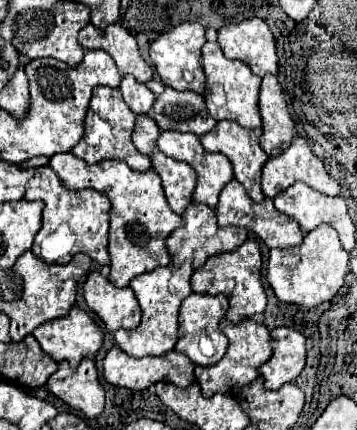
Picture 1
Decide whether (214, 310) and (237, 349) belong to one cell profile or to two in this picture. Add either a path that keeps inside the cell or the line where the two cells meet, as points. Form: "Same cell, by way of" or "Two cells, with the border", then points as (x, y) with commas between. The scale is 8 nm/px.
Two cells, with the border (195, 367), (211, 366), (224, 357), (228, 349), (229, 340), (220, 330), (219, 323), (225, 317)

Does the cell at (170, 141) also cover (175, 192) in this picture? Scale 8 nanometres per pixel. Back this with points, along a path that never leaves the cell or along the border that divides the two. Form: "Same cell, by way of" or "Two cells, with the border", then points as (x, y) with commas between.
Two cells, with the border (157, 147), (164, 154), (185, 162), (194, 169), (197, 182), (192, 194), (193, 201)

